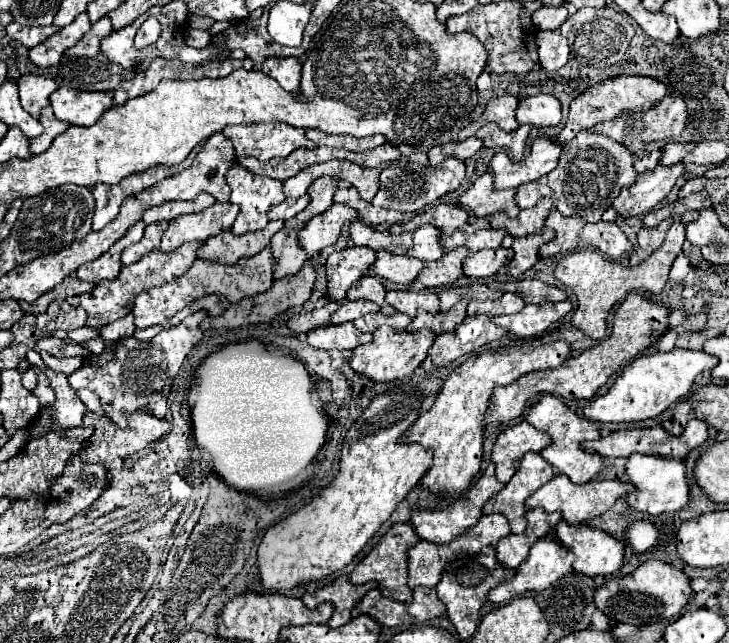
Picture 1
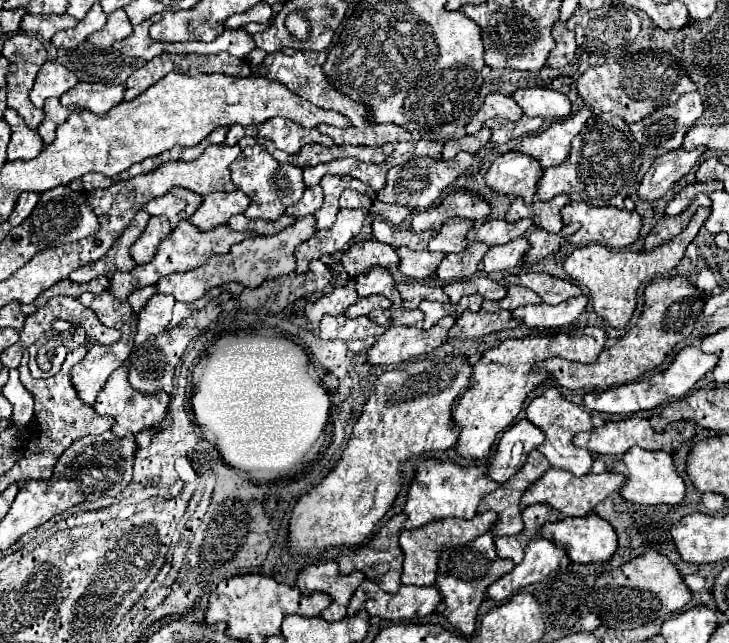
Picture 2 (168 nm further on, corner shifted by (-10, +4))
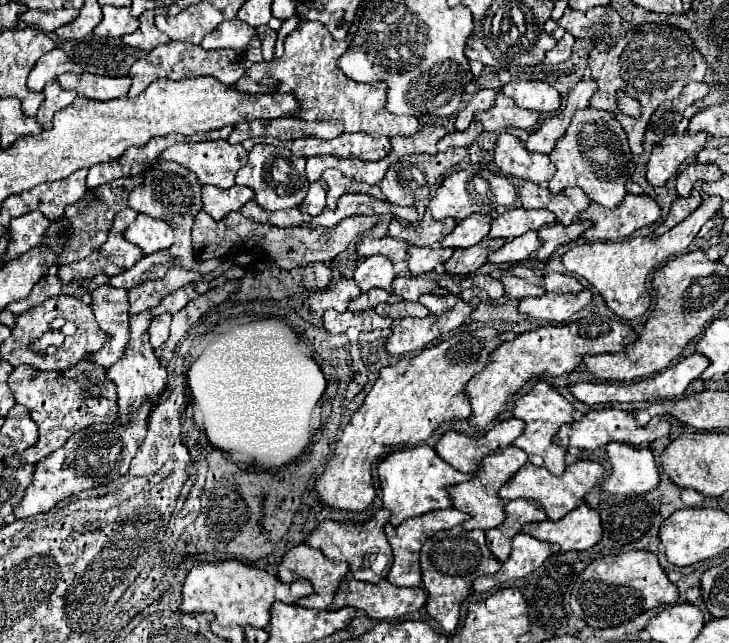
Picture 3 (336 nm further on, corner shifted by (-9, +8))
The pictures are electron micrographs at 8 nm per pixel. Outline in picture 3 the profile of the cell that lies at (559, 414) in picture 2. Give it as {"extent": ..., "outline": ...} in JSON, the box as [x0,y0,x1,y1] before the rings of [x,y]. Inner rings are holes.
{"extent":[513,381,575,475],"outline":[[[539,381],[529,393],[525,393],[523,397],[519,397],[515,401],[513,415],[517,419],[523,419],[527,423],[523,435],[519,439],[515,439],[515,447],[521,447],[523,451],[527,451],[529,461],[533,465],[545,467],[545,469],[549,469],[555,475],[563,473],[565,467],[567,467],[567,463],[565,463],[567,449],[555,445],[553,443],[553,437],[555,437],[555,433],[559,431],[561,425],[567,425],[567,423],[573,423],[575,421],[575,417],[573,417],[575,415],[575,407],[557,389],[553,389],[549,383]]]}

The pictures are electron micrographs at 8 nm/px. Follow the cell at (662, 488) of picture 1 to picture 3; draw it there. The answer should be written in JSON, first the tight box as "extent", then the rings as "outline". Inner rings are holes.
{"extent":[601,443,659,495],"outline":[[[611,443],[605,447],[609,461],[611,461],[611,473],[603,479],[601,489],[615,495],[639,495],[653,491],[659,485],[659,469],[655,463],[655,457],[649,447],[635,447],[635,445],[623,445],[623,443]]]}

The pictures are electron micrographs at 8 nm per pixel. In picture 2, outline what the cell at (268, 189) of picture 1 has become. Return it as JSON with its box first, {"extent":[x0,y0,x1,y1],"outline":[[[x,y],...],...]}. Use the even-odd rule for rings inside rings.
{"extent":[230,145,306,221],"outline":[[[264,145],[242,149],[240,157],[230,165],[230,173],[232,173],[234,185],[252,199],[244,213],[248,219],[268,219],[268,221],[278,219],[280,215],[284,215],[288,205],[294,205],[296,201],[300,201],[306,189],[302,181],[302,169],[296,169],[296,165],[284,165],[276,161],[264,149]]]}

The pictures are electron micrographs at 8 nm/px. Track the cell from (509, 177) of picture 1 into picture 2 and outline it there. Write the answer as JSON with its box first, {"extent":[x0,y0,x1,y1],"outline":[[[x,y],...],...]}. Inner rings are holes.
{"extent":[520,107,592,169],"outline":[[[582,107],[576,115],[570,115],[568,119],[562,119],[562,121],[554,121],[540,135],[524,137],[520,143],[520,151],[538,159],[544,169],[560,165],[562,161],[568,159],[570,143],[574,135],[580,133],[580,129],[584,127],[590,115],[592,111],[588,107]]]}

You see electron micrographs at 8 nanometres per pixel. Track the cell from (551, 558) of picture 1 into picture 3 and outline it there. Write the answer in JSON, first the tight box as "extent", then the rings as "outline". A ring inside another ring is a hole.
{"extent":[473,533,551,593],"outline":[[[517,533],[517,537],[513,539],[511,557],[501,565],[501,569],[495,575],[475,579],[473,589],[477,593],[485,593],[501,587],[509,579],[523,579],[535,569],[539,569],[549,555],[551,545],[547,541],[539,541],[527,533]]]}

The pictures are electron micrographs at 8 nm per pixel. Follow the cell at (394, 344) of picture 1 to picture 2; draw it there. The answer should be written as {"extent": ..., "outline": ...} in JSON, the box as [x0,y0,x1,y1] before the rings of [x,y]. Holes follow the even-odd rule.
{"extent":[368,317,458,365],"outline":[[[442,317],[434,327],[420,329],[412,327],[388,327],[384,335],[368,351],[368,363],[374,365],[400,365],[404,361],[420,359],[430,353],[438,345],[442,345],[448,337],[448,331],[456,323],[458,317]]]}

